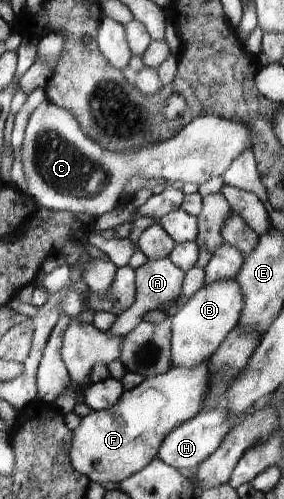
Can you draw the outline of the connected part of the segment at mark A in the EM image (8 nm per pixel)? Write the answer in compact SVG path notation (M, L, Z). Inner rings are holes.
M170 258L148 260L144 265L135 269L135 272L136 293L134 301L128 306L126 311L123 311L117 317L112 329L108 331L119 336L125 336L135 327L138 327L138 324L142 321L142 317L144 317L148 311L154 311L154 309L162 310L162 308L172 306L181 297L181 287L185 280L185 271L182 271L180 267L176 267L176 265L170 261Z

